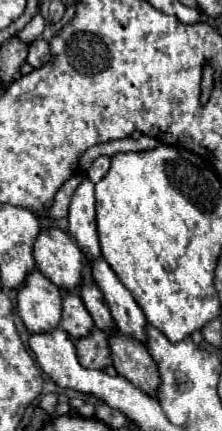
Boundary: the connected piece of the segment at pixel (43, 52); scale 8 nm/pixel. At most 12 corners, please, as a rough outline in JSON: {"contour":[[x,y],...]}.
{"contour":[[36,39],[28,49],[34,69],[50,61],[48,41]]}

